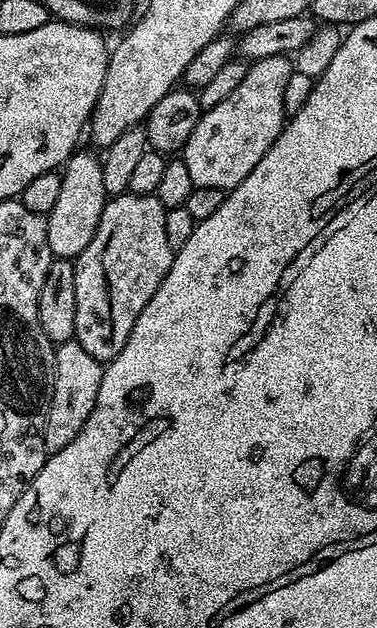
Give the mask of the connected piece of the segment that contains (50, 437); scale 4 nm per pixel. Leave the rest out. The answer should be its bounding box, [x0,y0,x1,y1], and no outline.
[44,342,103,453]

